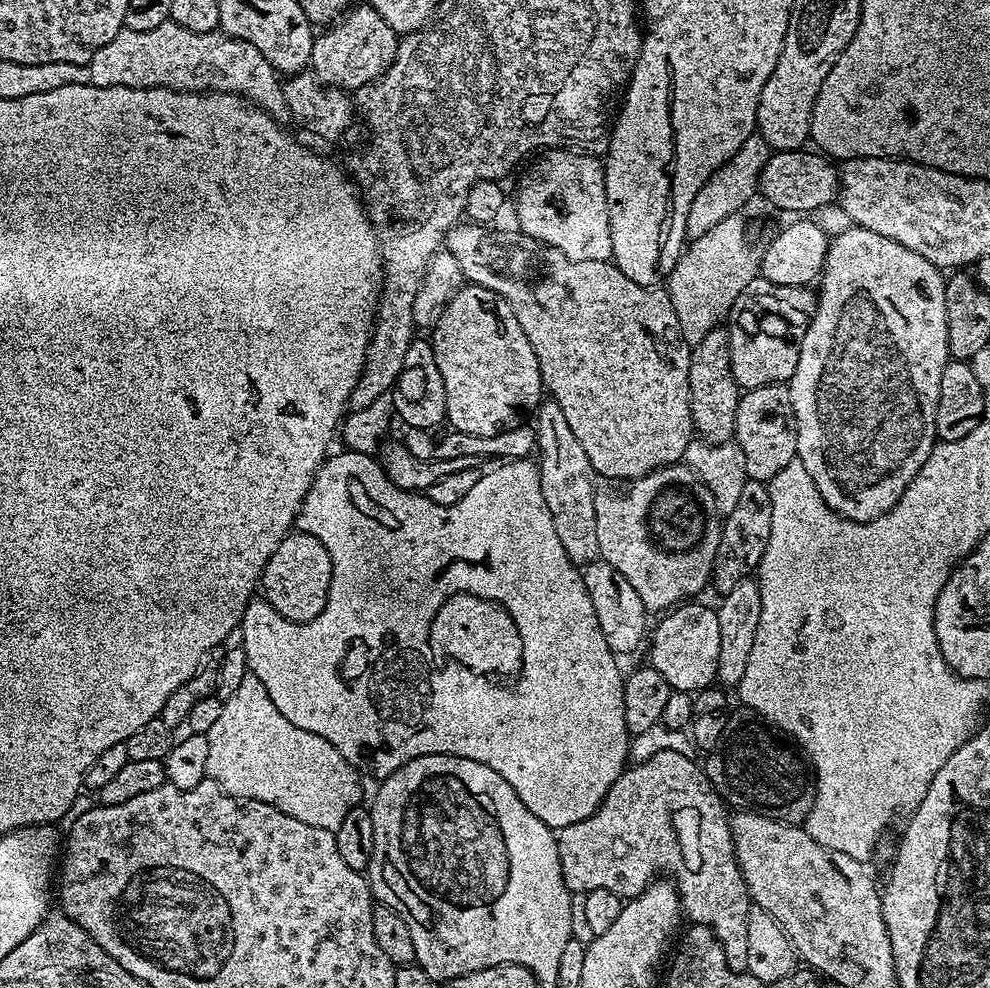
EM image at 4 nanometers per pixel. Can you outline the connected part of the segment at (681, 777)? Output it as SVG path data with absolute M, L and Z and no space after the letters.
M664 748L649 760L634 764L625 767L614 786L610 786L595 814L556 832L558 862L568 891L583 894L590 890L610 890L630 901L640 896L653 880L667 878L676 886L683 915L687 919L689 916L692 924L706 926L714 933L726 954L730 970L747 972L749 940L746 925L754 905L736 861L729 809L714 790L703 767L684 752Z

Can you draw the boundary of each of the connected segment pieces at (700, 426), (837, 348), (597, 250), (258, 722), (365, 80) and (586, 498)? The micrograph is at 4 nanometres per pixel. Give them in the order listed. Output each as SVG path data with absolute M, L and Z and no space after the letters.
M718 326L694 345L690 352L690 414L697 437L712 444L729 443L736 435L736 415L742 389L732 377L728 329Z
M854 226L850 230L842 230L842 234L829 239L823 272L818 277L820 288L818 287L816 298L816 312L808 322L806 334L800 339L798 366L792 379L787 381L787 385L790 390L790 402L794 406L798 434L796 459L802 462L802 466L806 466L806 474L814 478L814 486L818 486L818 494L822 494L826 506L830 506L830 510L834 510L846 520L865 524L889 512L902 498L906 486L914 482L918 470L922 470L926 458L930 458L932 448L938 443L936 434L938 389L942 387L942 370L946 370L950 359L944 281L941 269L935 268L930 261L922 258L922 254L910 250L902 242L886 238L886 234L874 234L874 230Z
M552 150L536 159L523 169L524 177L516 192L519 231L545 248L566 254L571 260L611 261L610 210L606 202L603 163L595 155L575 150Z
M254 675L242 678L238 690L223 700L222 714L218 722L207 733L210 755L206 757L207 779L215 782L223 792L237 796L243 800L266 802L286 814L290 818L298 818L298 822L306 822L306 826L318 826L322 830L334 830L342 826L342 818L350 814L361 803L361 773L326 738L318 738L318 734L310 734L282 718L278 714L278 706L270 702L270 694L266 694L266 686L258 682Z
M367 2L349 7L342 18L321 32L312 42L310 72L329 88L355 90L371 84L387 70L396 53L398 33Z
M541 399L535 416L535 451L538 453L542 498L546 498L546 510L550 510L550 518L554 518L558 542L562 542L562 550L566 550L566 558L570 558L572 564L593 564L600 559L600 547L598 522L594 519L594 494L598 480L590 466L590 458L586 458L582 442L574 438L574 430L570 430L570 422L566 422L566 414L562 414L562 406L558 406L556 400Z

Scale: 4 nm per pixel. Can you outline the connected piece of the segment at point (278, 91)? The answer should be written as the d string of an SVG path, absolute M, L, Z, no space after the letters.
M174 21L162 22L162 26L154 26L154 30L130 30L121 28L120 32L94 58L88 63L90 70L90 84L98 86L130 86L131 88L169 88L175 92L234 92L244 97L249 104L254 104L267 112L275 120L281 122L289 119L286 98L283 97L281 81L278 73L266 58L262 58L250 42L242 42L233 36L226 36L223 32L194 32L186 30L184 26L178 26Z

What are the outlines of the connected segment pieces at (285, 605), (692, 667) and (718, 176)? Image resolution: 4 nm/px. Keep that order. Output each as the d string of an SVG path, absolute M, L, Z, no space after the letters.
M296 530L284 537L267 560L259 587L264 602L275 615L294 621L295 624L304 624L312 621L325 609L331 581L330 554L322 542L313 535Z
M685 602L673 607L667 614L659 617L660 625L653 627L650 632L650 644L652 640L652 660L650 666L666 678L666 682L672 687L673 692L687 692L695 694L701 692L703 688L713 687L717 679L718 652L721 645L721 635L718 632L718 614L716 608L707 608L700 602Z
M758 134L746 138L742 146L730 159L727 160L716 173L709 178L708 183L704 185L704 190L699 192L690 206L690 214L686 218L687 239L689 241L702 238L710 226L718 226L722 218L730 218L741 211L740 207L758 192L758 181L760 172L764 169L764 164L768 161L770 149Z

